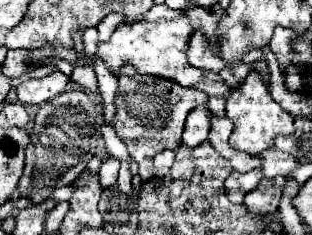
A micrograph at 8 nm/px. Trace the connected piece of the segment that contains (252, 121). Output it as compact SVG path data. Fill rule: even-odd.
M249 72L249 76L239 84L237 90L233 90L227 98L227 118L235 122L235 130L231 134L231 146L247 152L251 156L261 154L263 150L273 146L275 136L279 134L293 134L293 116L287 114L269 94L263 78L257 72Z

